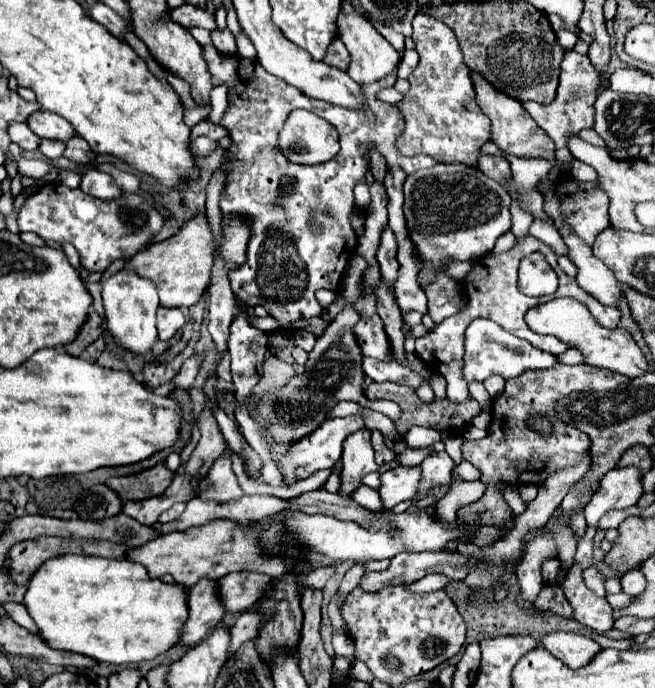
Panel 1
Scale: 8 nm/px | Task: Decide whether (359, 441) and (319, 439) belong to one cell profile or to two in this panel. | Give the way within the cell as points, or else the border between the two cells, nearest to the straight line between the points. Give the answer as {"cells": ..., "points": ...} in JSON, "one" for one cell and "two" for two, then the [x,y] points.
{"cells":"two","points":[[341,460],[343,445],[345,445],[345,441],[347,441],[347,439],[350,437],[350,434],[366,429]]}

